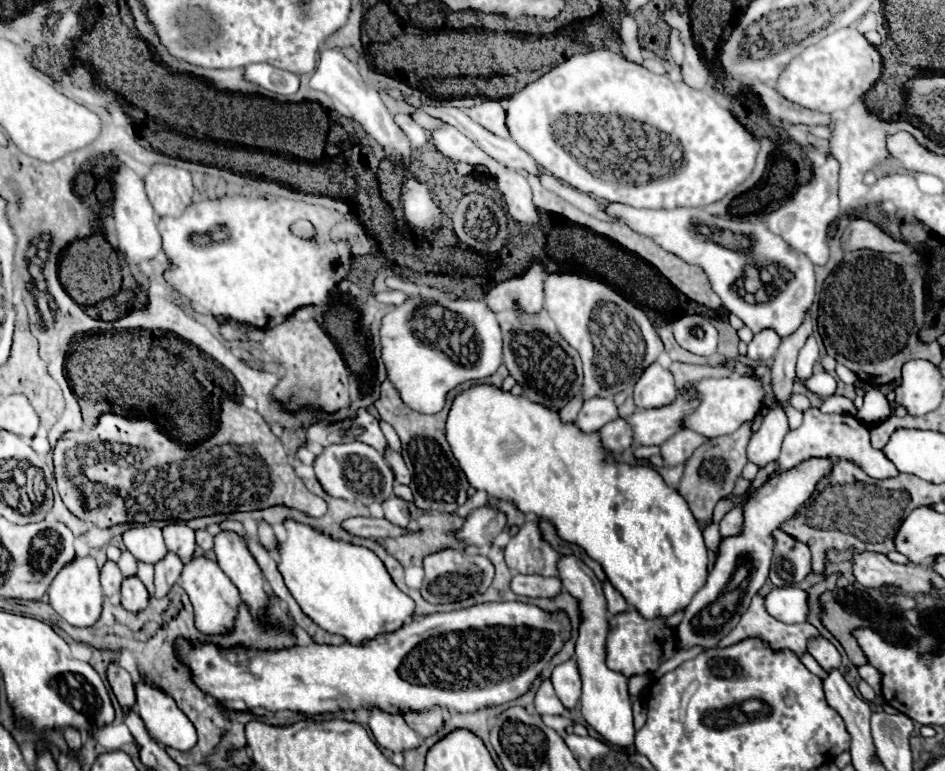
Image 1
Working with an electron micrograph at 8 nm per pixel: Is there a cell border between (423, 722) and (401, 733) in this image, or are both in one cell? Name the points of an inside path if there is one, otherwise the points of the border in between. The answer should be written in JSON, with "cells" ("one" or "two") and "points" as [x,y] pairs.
{"cells":"two","points":[[403,716],[404,721],[406,721],[406,723],[423,740]]}

